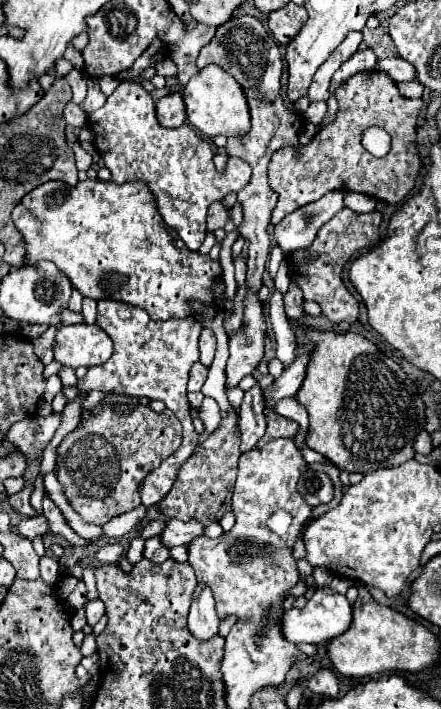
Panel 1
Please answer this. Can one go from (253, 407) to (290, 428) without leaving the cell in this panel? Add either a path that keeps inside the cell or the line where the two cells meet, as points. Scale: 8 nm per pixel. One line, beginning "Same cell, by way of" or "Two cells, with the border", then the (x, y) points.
Two cells, with the border (256, 447), (256, 444), (260, 441), (260, 438), (262, 438), (262, 436), (264, 436), (264, 434), (266, 433), (266, 414), (268, 410)

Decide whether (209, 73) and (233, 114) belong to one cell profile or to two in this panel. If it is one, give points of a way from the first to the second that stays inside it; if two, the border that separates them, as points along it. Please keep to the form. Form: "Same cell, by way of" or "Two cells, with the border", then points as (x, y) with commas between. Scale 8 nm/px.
Same cell, by way of (222, 94)

